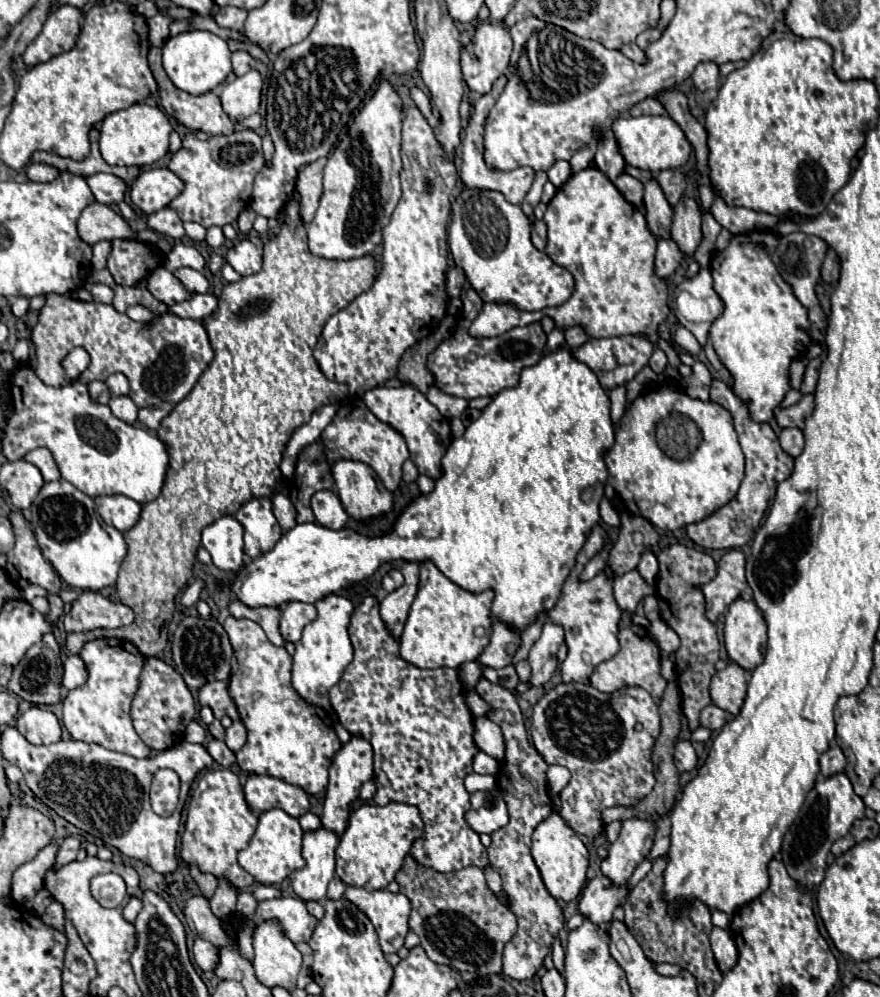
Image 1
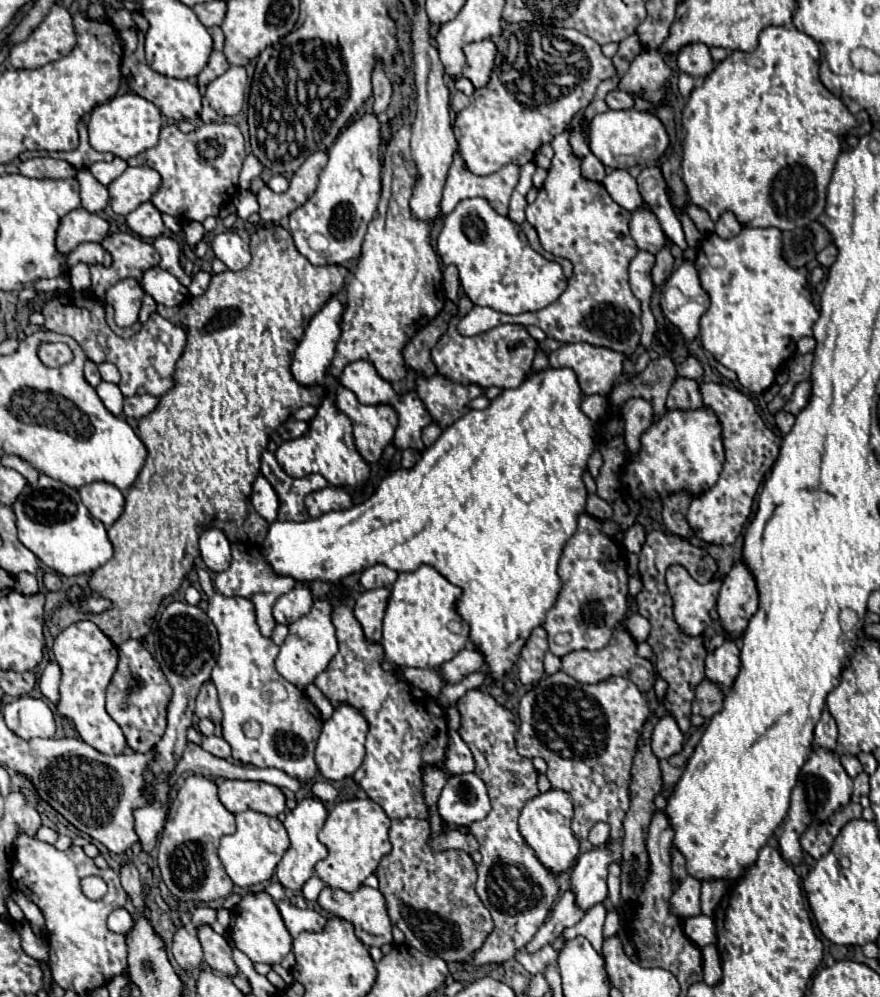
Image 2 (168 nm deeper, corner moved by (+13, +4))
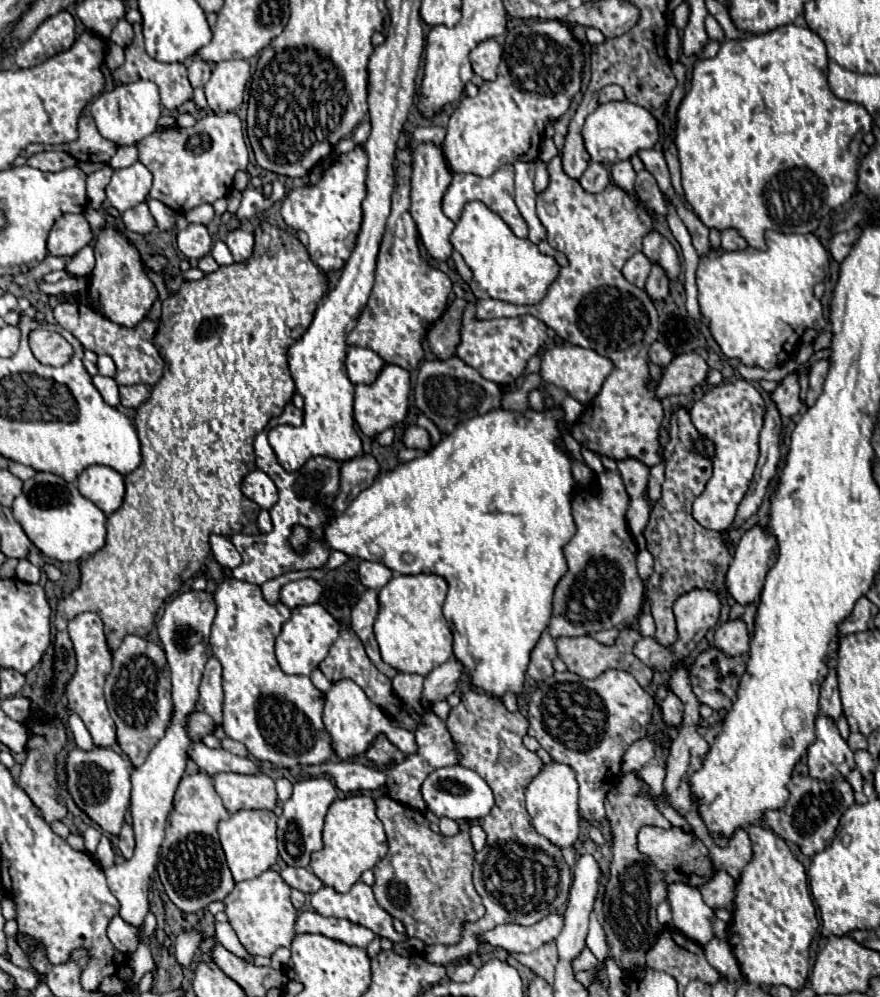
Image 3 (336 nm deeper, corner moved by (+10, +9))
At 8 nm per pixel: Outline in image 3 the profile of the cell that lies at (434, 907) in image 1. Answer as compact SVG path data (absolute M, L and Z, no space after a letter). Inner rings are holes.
M389 796L377 798L375 806L377 806L377 818L383 822L383 828L387 834L387 846L389 846L387 856L381 862L377 862L373 868L373 874L375 874L373 894L379 906L387 910L393 918L399 918L407 926L407 936L419 938L427 946L429 944L455 944L461 938L463 920L473 922L481 918L485 912L481 898L477 896L471 882L475 850L469 836L465 832L459 832L457 836L451 836L451 838L435 834L421 812L413 808L405 808L401 802Z

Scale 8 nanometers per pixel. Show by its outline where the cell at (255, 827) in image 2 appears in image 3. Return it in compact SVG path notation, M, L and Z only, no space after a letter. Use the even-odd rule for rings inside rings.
M241 810L231 814L229 820L219 822L219 840L229 864L229 870L235 878L235 882L253 880L261 872L269 870L277 862L277 838L275 838L275 826L277 816L271 810Z

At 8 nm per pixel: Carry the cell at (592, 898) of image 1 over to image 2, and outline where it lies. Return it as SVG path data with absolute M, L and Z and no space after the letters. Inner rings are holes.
M564 891L560 897L558 897L558 903L552 911L552 917L542 925L542 929L534 935L534 939L526 945L528 951L538 951L542 945L548 945L552 943L554 939L558 939L562 935L562 931L566 927L572 927L576 925L578 921L582 921L584 917L584 909L578 907L576 903L576 895L574 891Z

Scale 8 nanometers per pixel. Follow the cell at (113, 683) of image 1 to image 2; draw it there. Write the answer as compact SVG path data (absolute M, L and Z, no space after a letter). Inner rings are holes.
M78 621L64 629L54 639L54 657L62 669L60 683L60 699L56 703L58 719L70 719L80 739L106 755L120 755L126 751L128 743L120 729L120 725L106 713L104 695L106 687L118 665L118 649L116 645L92 623Z

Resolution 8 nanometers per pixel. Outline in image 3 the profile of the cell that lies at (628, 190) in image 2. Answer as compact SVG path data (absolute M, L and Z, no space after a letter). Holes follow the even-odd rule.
M623 160L623 162L615 162L611 166L611 178L613 182L625 190L629 196L633 196L633 180L635 180L635 170L631 166L629 160Z

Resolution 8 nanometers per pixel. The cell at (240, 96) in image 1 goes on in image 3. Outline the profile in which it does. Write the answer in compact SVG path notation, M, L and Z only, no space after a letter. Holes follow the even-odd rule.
M223 60L215 64L205 84L207 104L213 112L233 112L243 102L243 92L251 78L247 60Z

